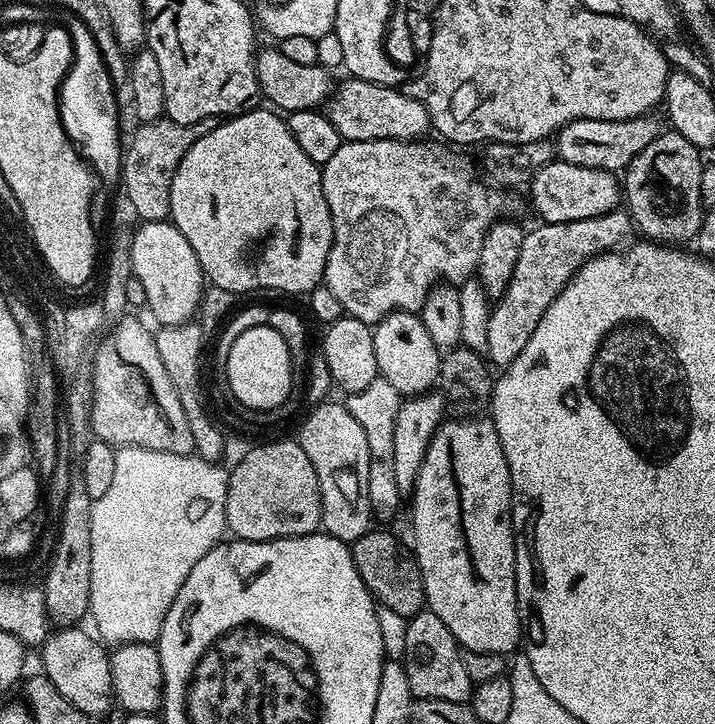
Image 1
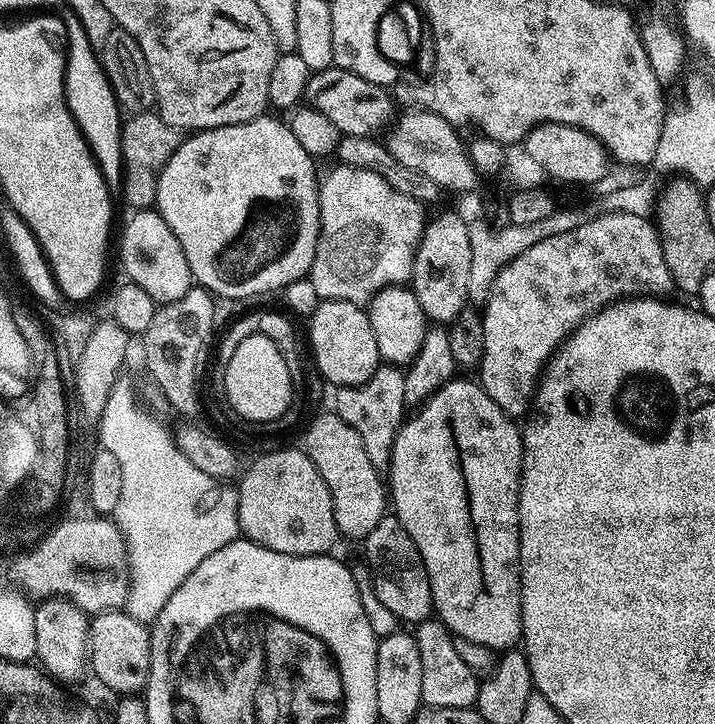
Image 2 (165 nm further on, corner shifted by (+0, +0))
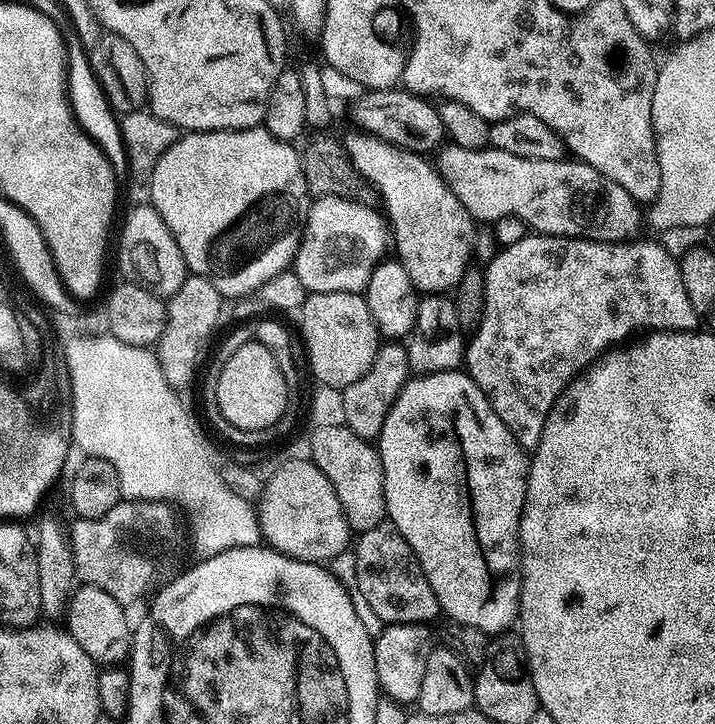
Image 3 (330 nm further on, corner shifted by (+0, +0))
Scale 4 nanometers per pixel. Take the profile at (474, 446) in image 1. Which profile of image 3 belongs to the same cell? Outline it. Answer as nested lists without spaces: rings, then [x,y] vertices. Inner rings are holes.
[[[464,370],[451,372],[430,372],[416,374],[405,384],[398,394],[390,414],[386,414],[386,422],[378,437],[378,451],[382,470],[384,471],[384,501],[386,502],[387,519],[396,527],[398,534],[410,542],[410,550],[418,558],[422,566],[422,574],[426,574],[426,582],[430,582],[430,590],[434,590],[434,598],[438,598],[440,611],[454,624],[478,626],[478,630],[489,634],[500,634],[517,623],[520,614],[520,519],[526,498],[528,485],[529,457],[526,449],[506,430],[502,418],[494,414],[486,394]]]

